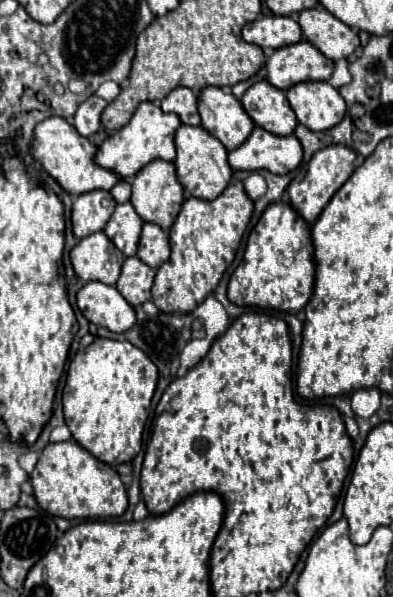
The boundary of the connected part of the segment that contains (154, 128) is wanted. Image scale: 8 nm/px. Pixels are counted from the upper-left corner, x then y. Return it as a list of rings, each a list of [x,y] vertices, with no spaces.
[[[143,102],[135,110],[131,122],[127,126],[123,126],[119,132],[115,132],[113,136],[109,136],[99,146],[95,162],[99,166],[103,166],[103,168],[113,170],[121,178],[129,180],[145,164],[149,164],[155,158],[159,158],[159,160],[175,160],[175,142],[173,142],[173,138],[175,138],[175,130],[179,126],[181,126],[181,118],[177,118],[177,114],[163,112],[161,106],[155,104],[155,102]]]

